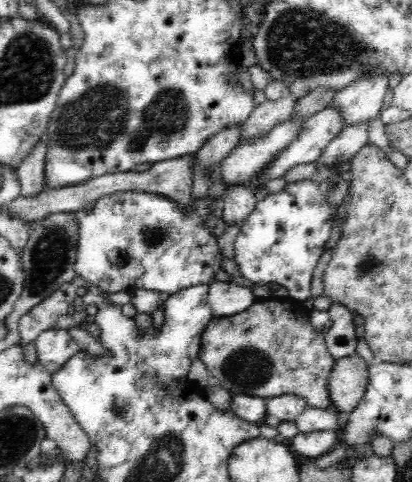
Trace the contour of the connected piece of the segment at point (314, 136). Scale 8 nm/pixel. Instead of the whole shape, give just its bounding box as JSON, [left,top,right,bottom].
[224,104,341,195]

